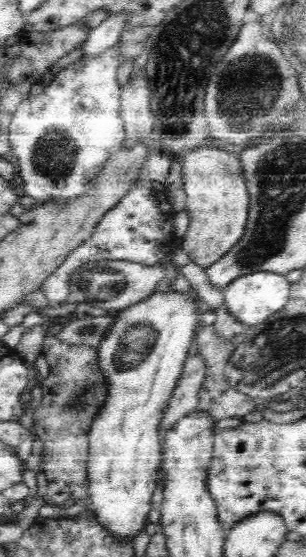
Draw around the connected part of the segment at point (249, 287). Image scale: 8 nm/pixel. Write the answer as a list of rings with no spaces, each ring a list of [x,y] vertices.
[[[254,270],[233,277],[224,287],[225,305],[245,324],[255,324],[274,310],[279,310],[289,298],[287,274],[278,270]]]

